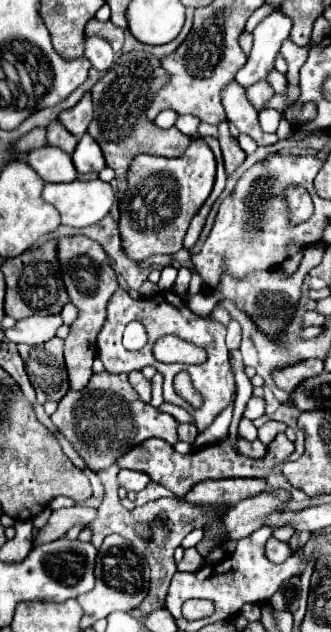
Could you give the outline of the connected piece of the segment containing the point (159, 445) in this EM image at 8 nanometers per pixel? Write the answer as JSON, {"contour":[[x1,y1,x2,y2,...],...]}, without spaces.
{"contour":[[276,435,276,439,268,445,268,453,264,457,264,461,252,461,240,453,236,453,230,445,230,441,226,443,212,443,202,447,200,451,188,453,188,455,180,455,172,449,172,445,168,445,166,441,160,439,148,439,142,445,136,445,134,449,130,449,126,455,122,455,116,463,122,469,134,469,134,471,144,471,150,475,152,481,164,485,166,489,170,489,176,497,184,497,190,487,198,481,204,479,228,479,228,477,266,477,272,471,272,465,286,461,288,455,294,453,294,443,288,441,286,435]]}

